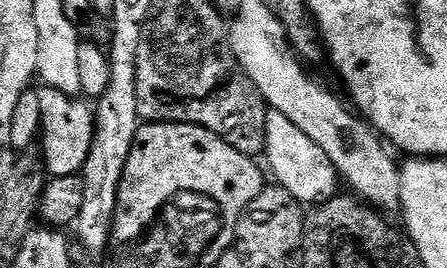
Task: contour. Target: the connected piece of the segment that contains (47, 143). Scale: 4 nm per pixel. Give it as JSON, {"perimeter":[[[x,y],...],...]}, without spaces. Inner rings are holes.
{"perimeter":[[[45,86],[42,91],[37,98],[37,106],[41,109],[39,150],[45,159],[45,169],[55,178],[72,174],[80,175],[85,169],[85,161],[93,143],[94,111],[90,103],[80,97],[64,94],[50,86]]]}

